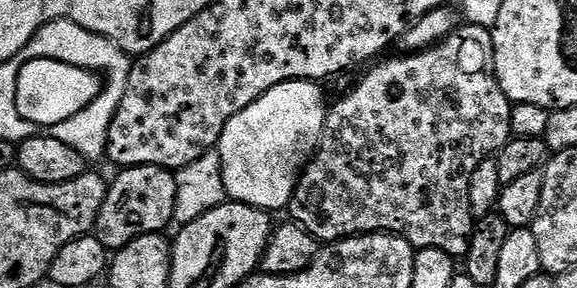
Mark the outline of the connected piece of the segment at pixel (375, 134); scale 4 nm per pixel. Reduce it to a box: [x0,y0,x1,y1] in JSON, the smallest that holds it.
[289,25,513,257]

